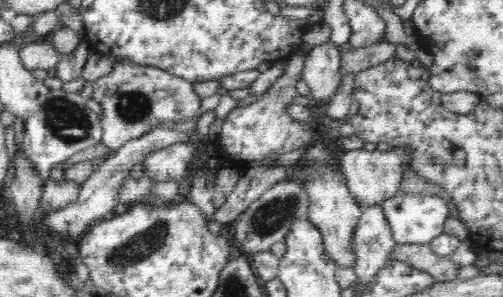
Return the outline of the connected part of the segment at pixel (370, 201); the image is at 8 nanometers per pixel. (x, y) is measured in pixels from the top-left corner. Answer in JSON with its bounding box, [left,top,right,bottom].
[339,147,411,207]

